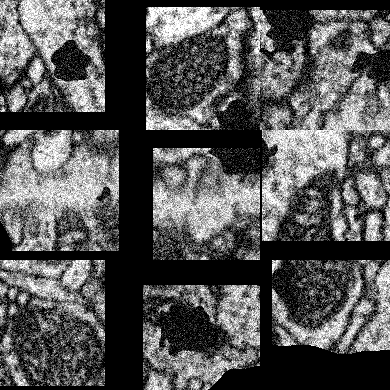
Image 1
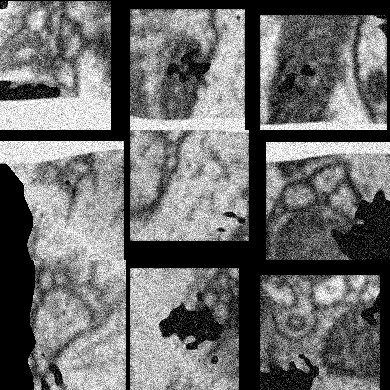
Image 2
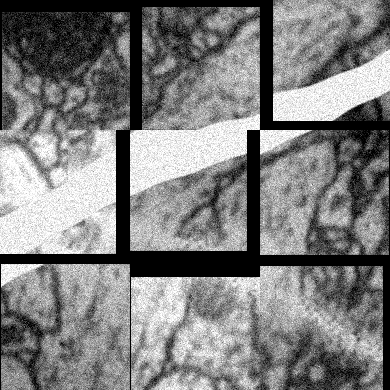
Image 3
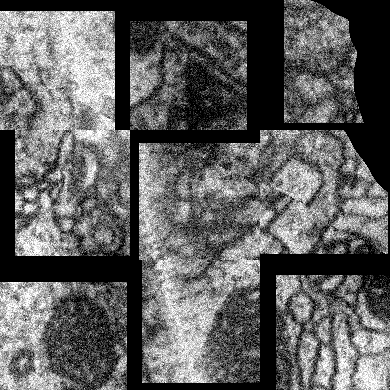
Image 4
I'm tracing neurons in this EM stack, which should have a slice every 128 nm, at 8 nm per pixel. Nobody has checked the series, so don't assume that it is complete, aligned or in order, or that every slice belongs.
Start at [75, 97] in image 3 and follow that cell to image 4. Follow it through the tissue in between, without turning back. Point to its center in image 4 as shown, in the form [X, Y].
[302, 306]

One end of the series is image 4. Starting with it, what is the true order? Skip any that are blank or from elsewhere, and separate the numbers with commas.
4, 1, 3, 2

